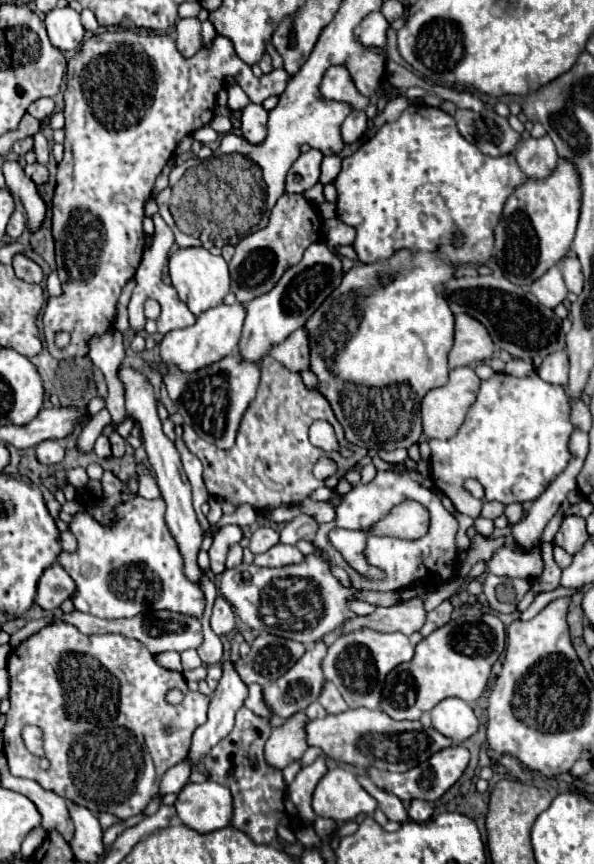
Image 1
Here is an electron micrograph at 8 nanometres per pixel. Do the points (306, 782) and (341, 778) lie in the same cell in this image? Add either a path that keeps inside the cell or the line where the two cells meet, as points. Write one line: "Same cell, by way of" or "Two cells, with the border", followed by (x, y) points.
Two cells, with the border (317, 817), (312, 807), (313, 794), (316, 790), (316, 785), (320, 782), (320, 779), (322, 779), (322, 777), (326, 775), (331, 766)

